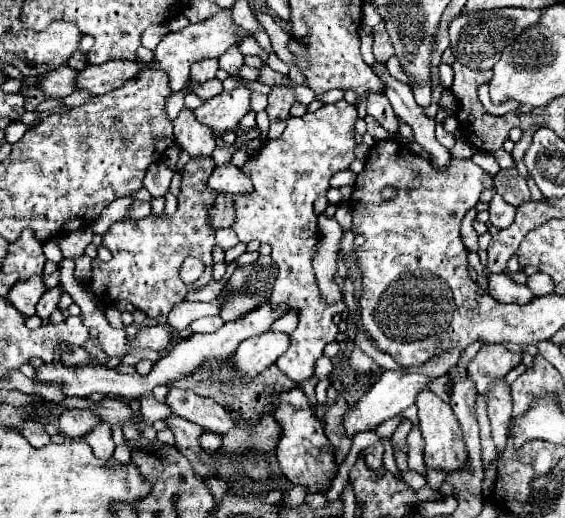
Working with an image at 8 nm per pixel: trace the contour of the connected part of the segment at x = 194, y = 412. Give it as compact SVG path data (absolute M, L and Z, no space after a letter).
M169 389L165 403L171 407L175 415L201 425L205 431L225 435L229 429L237 425L237 421L233 421L231 413L225 407L217 405L209 397L199 397L183 389Z

